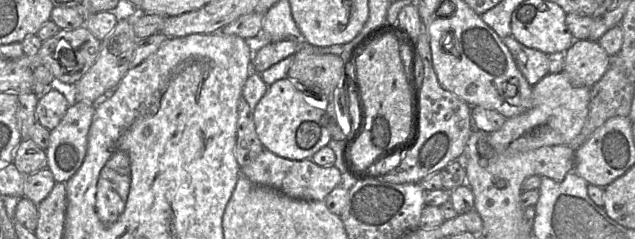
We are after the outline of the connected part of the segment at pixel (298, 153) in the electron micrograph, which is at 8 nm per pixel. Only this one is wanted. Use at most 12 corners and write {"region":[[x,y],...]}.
{"region":[[288,77],[253,110],[264,149],[305,160],[328,146],[327,113]]}

